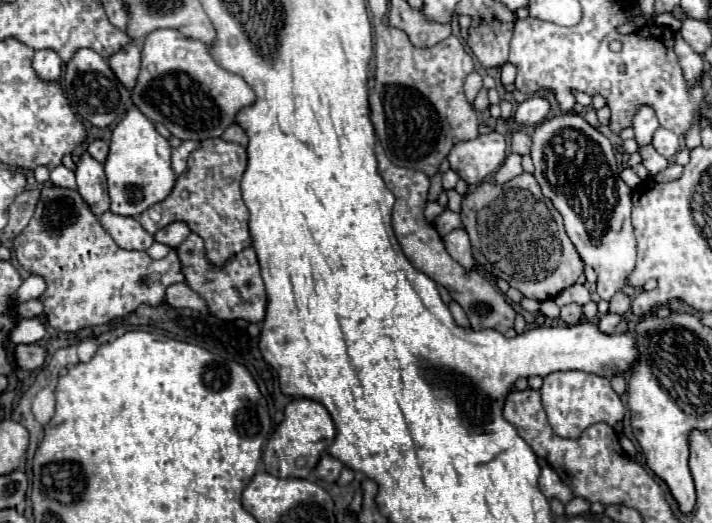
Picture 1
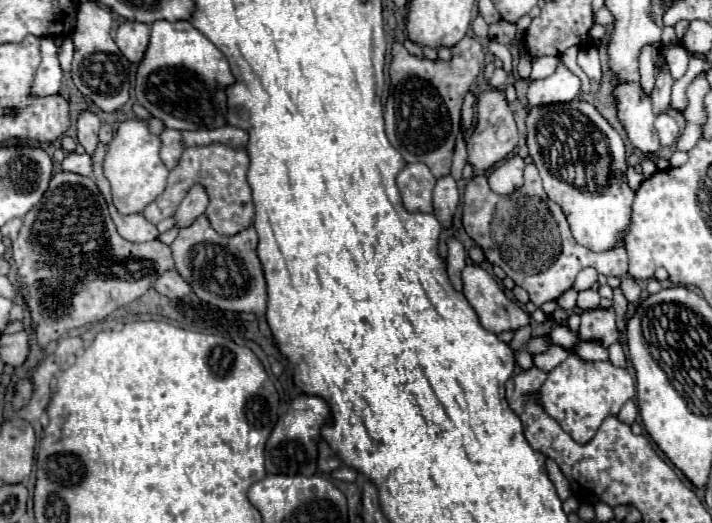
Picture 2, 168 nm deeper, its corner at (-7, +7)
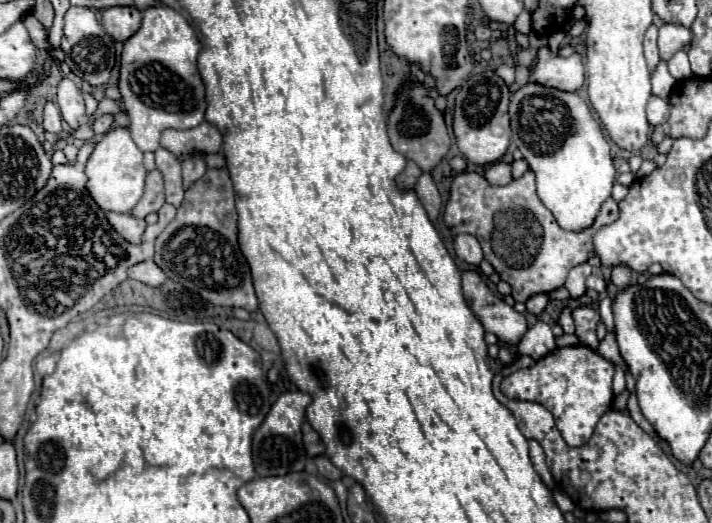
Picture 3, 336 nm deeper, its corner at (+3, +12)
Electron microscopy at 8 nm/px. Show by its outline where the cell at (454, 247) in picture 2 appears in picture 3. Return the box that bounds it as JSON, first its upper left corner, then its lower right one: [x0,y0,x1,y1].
[414,172,442,220]

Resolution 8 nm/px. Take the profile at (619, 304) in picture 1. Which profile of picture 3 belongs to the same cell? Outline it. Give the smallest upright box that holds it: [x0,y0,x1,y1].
[612,264,632,288]

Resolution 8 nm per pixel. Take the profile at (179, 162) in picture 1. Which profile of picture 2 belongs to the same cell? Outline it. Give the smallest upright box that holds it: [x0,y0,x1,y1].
[160,129,184,169]

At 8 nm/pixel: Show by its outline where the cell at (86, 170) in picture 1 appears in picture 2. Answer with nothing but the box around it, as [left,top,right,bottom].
[78,111,100,157]

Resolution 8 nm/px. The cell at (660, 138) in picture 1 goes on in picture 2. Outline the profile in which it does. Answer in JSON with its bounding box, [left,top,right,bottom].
[654,113,680,147]

